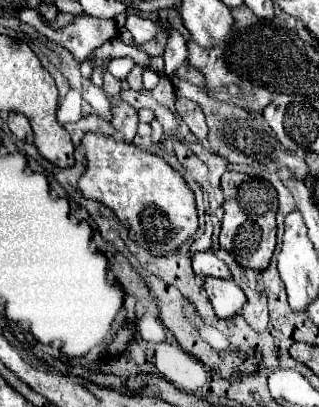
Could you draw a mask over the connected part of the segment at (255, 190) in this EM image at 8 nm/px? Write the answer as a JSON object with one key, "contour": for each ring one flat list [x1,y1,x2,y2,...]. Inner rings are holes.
{"contour":[[224,172,220,178,224,192,224,218,220,232,220,248,228,250,240,268,266,270,276,246,276,210,278,198,270,182,248,180,240,172],[230,236,230,238,228,238]]}

